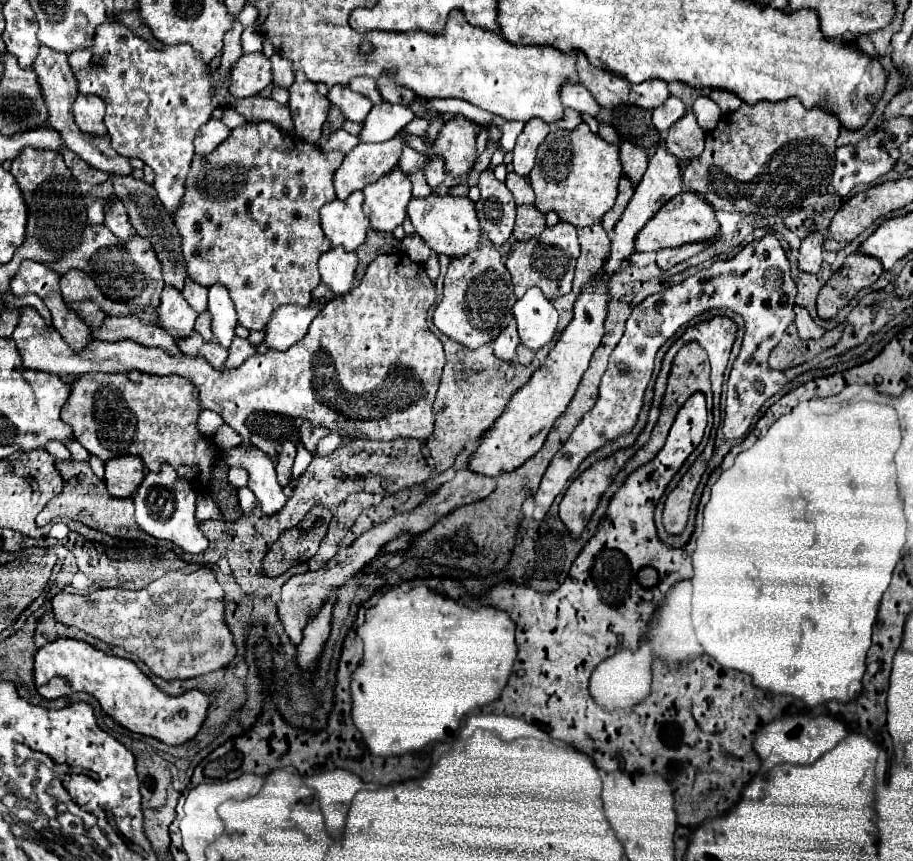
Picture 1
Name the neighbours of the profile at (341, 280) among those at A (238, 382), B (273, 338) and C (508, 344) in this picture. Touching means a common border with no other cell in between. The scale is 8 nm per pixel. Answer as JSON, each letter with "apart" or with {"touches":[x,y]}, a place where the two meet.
{"A":{"touches":[345,293]},"B":"apart","C":"apart"}

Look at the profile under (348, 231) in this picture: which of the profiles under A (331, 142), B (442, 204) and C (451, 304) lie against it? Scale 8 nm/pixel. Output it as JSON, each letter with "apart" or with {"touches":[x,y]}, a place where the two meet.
{"A":"apart","B":"apart","C":"apart"}

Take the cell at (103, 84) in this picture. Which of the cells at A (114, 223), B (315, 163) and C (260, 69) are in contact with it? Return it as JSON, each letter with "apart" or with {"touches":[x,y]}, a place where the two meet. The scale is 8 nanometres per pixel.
{"A":"apart","B":{"touches":[272,125]},"C":{"touches":[236,98]}}

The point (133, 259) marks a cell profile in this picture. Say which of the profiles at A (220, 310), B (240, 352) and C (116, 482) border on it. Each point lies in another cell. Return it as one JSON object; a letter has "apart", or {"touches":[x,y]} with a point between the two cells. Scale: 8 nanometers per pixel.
{"A":"apart","B":"apart","C":"apart"}

